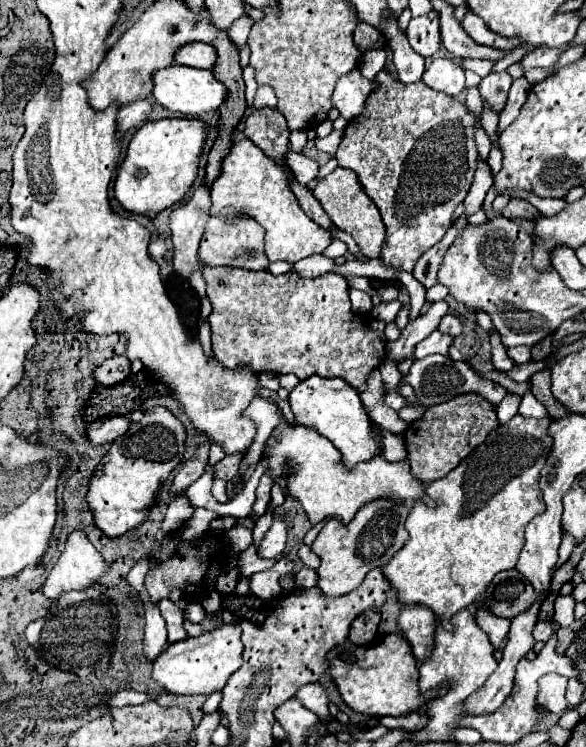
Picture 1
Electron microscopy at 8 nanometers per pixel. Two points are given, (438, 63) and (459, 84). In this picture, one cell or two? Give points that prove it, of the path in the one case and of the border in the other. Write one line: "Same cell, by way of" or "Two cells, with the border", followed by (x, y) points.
Same cell, by way of (452, 75)

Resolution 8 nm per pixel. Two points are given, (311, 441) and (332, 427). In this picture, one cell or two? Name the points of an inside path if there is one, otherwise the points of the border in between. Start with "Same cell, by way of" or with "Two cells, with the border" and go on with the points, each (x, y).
Two cells, with the border (297, 425), (314, 430), (327, 438), (341, 453), (342, 463), (348, 469), (353, 469), (359, 462), (366, 462), (372, 460), (375, 456), (382, 455)

